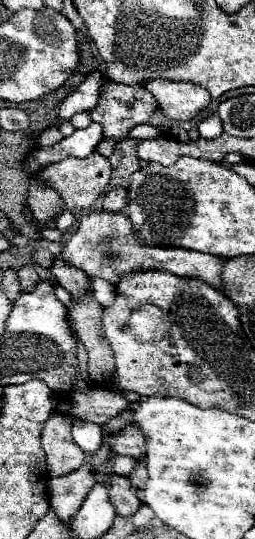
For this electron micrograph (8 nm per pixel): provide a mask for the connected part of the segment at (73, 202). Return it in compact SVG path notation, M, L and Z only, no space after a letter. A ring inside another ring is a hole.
M93 152L89 154L87 158L73 158L69 156L67 160L63 162L55 162L51 166L47 166L45 170L41 170L41 180L47 182L53 190L57 190L63 200L65 200L65 208L71 210L73 214L81 212L81 210L87 210L91 208L97 198L107 190L107 184L109 184L109 176L111 174L111 164L105 156L101 156L99 152Z

